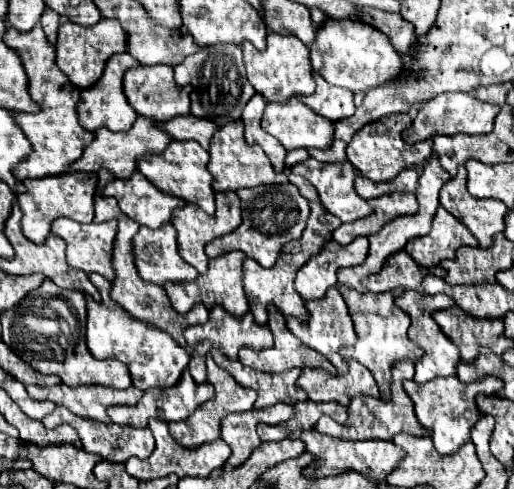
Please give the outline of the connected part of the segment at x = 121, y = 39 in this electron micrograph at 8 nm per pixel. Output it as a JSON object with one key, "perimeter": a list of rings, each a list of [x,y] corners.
{"perimeter":[[[102,18],[98,24],[84,28],[74,22],[62,22],[58,28],[58,42],[56,42],[56,62],[60,70],[74,82],[76,88],[84,90],[96,84],[104,72],[104,66],[112,54],[126,52],[126,32],[122,30],[118,20]]]}

